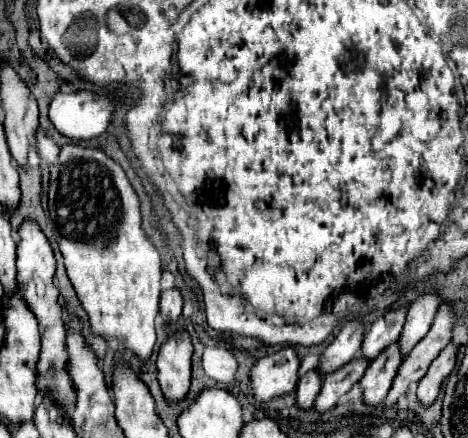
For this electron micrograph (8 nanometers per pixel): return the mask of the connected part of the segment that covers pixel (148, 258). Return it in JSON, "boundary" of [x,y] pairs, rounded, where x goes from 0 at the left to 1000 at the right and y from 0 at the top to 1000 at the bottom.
{"boundary":[[[141,329],[128,342],[124,361],[124,397],[107,411],[103,438],[103,475],[120,511],[128,575],[137,584],[145,635],[162,662],[162,676],[175,703],[188,717],[192,753],[231,776],[244,772],[265,799],[282,804],[299,822],[316,822],[329,804],[333,758],[329,731],[338,717],[342,685],[342,584],[329,557],[303,525],[299,461],[295,447],[274,416],[261,379],[231,361],[209,338],[179,338],[171,329]]]}

